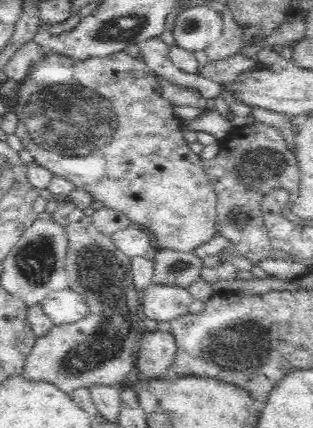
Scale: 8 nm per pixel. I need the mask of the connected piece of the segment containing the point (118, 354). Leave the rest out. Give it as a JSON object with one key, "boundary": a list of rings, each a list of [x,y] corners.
{"boundary":[[[84,216],[78,223],[70,223],[66,226],[66,233],[68,237],[67,245],[67,255],[65,255],[65,264],[64,267],[69,272],[69,288],[77,293],[81,294],[87,304],[89,304],[89,313],[87,317],[83,317],[80,322],[57,325],[54,324],[53,327],[40,338],[36,338],[35,345],[30,351],[29,356],[27,357],[24,365],[24,370],[22,376],[29,381],[45,381],[47,383],[52,383],[56,385],[61,391],[65,393],[70,393],[76,389],[82,387],[88,387],[89,385],[118,385],[124,382],[129,382],[135,378],[135,353],[137,350],[137,345],[139,342],[140,335],[142,330],[139,331],[139,325],[141,325],[141,293],[135,289],[132,273],[131,273],[131,258],[125,255],[111,239],[111,236],[99,232],[95,225],[93,224],[92,217]]]}

